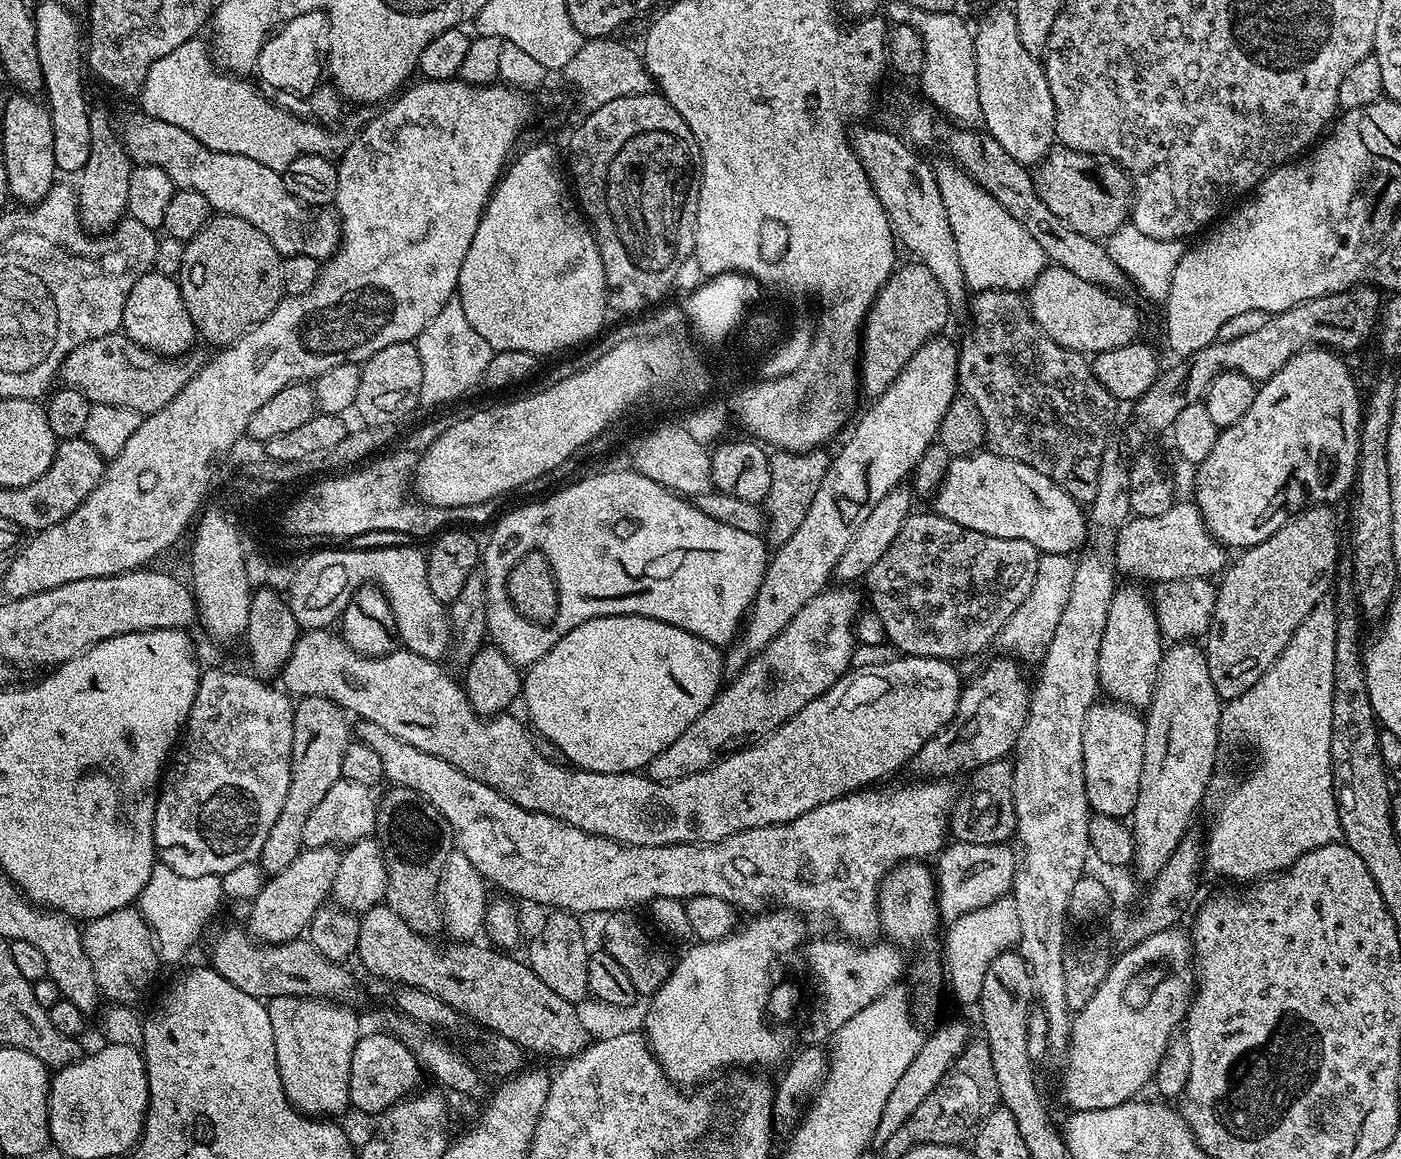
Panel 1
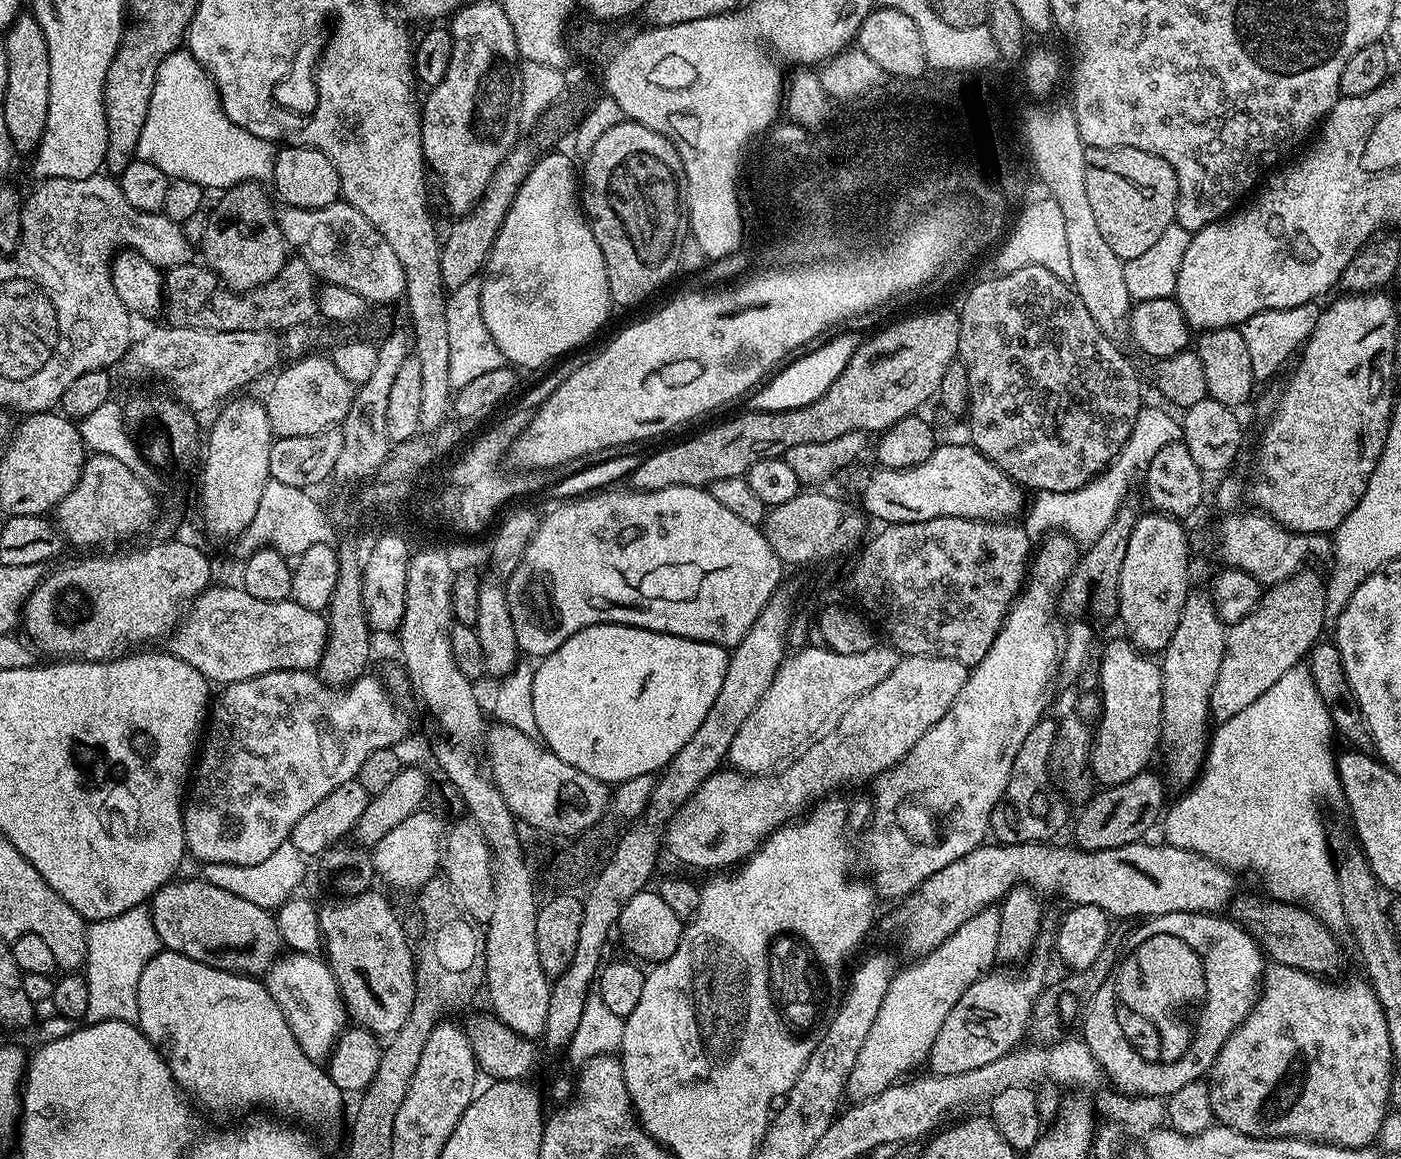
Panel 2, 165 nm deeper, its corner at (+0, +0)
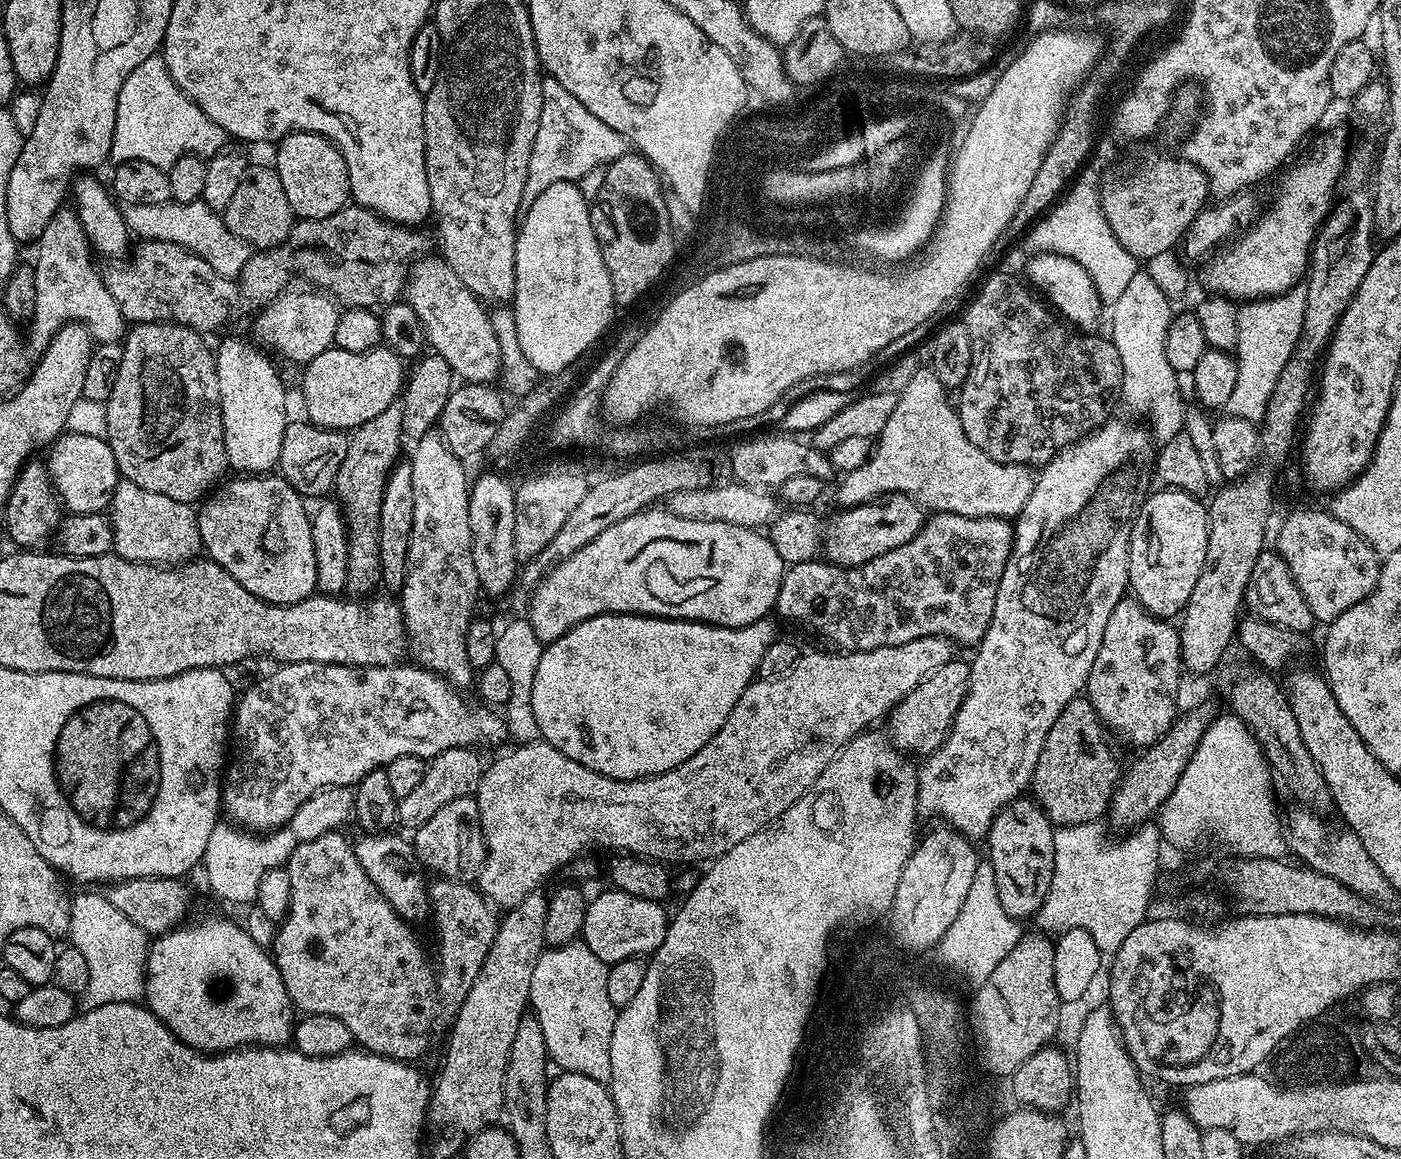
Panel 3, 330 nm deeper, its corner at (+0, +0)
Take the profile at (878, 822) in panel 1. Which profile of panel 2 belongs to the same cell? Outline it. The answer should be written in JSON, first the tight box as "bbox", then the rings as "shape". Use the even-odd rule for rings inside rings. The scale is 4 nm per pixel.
{"bbox":[868,534,1078,902],"shape":[[[1052,534],[1045,540],[1048,541],[1041,548],[1039,545],[1031,557],[1026,583],[1012,603],[1008,619],[1000,627],[986,658],[969,671],[950,710],[914,742],[912,749],[894,767],[875,777],[876,813],[872,816],[872,833],[868,836],[870,883],[881,897],[889,896],[892,902],[910,895],[930,878],[930,874],[938,874],[942,866],[958,862],[958,858],[985,843],[992,826],[994,806],[998,806],[1010,782],[1014,758],[1018,758],[1026,734],[1034,730],[1038,721],[1045,719],[1047,712],[1044,711],[1058,676],[1062,651],[1062,632],[1056,629],[1060,591],[1078,559],[1078,546],[1069,536]]]}

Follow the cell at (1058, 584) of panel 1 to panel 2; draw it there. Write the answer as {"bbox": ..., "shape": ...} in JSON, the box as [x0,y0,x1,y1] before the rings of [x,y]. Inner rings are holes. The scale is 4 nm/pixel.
{"bbox":[1023,407,1181,546],"shape":[[[1141,407],[1134,426],[1130,430],[1130,438],[1124,443],[1122,450],[1114,457],[1111,464],[1099,476],[1095,476],[1086,486],[1078,490],[1036,492],[1023,513],[1023,527],[1032,534],[1036,532],[1048,534],[1053,530],[1059,530],[1063,535],[1069,536],[1077,546],[1087,546],[1098,542],[1098,538],[1102,538],[1102,530],[1106,530],[1106,526],[1114,522],[1120,505],[1129,499],[1131,492],[1128,491],[1132,488],[1132,479],[1136,475],[1139,477],[1142,470],[1147,470],[1154,454],[1158,454],[1162,446],[1177,443],[1181,439],[1181,421],[1177,417],[1175,420],[1171,416],[1173,413],[1168,412],[1163,412],[1160,408]]]}

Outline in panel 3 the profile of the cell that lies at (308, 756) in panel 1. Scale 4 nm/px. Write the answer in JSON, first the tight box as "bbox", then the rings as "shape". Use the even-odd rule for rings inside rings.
{"bbox":[334,407,405,594],"shape":[[[395,407],[387,408],[378,418],[366,422],[351,433],[348,453],[340,467],[334,489],[342,505],[348,538],[348,587],[352,594],[372,594],[380,578],[380,503],[384,481],[397,463],[405,417],[396,416]]]}

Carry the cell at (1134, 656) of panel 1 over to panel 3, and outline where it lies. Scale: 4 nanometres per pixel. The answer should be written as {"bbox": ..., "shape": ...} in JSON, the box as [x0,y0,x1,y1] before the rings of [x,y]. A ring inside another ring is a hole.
{"bbox":[1128,488,1208,618],"shape":[[[1175,488],[1159,491],[1145,498],[1132,522],[1128,587],[1151,616],[1176,618],[1190,602],[1198,574],[1202,574],[1202,562],[1206,562],[1208,509],[1189,492],[1177,492]]]}

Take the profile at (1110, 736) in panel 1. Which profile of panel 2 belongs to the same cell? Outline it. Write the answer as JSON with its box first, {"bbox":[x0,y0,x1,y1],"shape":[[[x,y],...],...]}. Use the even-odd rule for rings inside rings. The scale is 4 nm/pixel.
{"bbox":[1090,638,1162,786],"shape":[[[1124,638],[1114,641],[1100,656],[1100,714],[1090,757],[1091,775],[1100,786],[1130,782],[1151,765],[1152,755],[1161,747],[1162,674],[1160,664],[1152,660]]]}

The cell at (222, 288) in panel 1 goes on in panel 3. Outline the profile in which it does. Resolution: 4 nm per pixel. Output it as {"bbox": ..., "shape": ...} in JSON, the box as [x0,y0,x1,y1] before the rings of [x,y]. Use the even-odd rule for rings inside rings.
{"bbox":[222,163,294,250],"shape":[[[249,163],[242,174],[242,182],[234,186],[234,195],[230,198],[230,206],[222,213],[226,226],[236,236],[256,250],[278,248],[290,234],[294,223],[292,207],[286,198],[286,190],[282,190],[282,178],[278,178],[275,167],[264,164]]]}

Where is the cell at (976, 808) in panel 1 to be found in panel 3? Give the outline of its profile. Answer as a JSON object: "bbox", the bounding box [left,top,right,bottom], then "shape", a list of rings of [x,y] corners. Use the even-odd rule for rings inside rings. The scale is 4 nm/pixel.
{"bbox":[1030,694,1122,825],"shape":[[[1081,694],[1066,702],[1054,726],[1050,726],[1050,734],[1046,734],[1030,785],[1031,795],[1053,825],[1094,824],[1103,812],[1105,815],[1109,811],[1122,775],[1122,764],[1120,768],[1111,743],[1087,695]]]}

